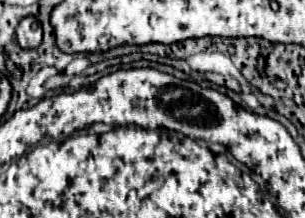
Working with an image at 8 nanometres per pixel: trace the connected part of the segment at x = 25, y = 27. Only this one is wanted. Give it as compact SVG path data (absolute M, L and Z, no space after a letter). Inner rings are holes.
M27 16L19 22L17 26L17 42L21 48L37 48L41 44L41 26L37 22L37 18Z

